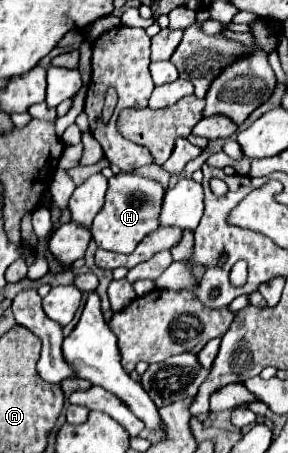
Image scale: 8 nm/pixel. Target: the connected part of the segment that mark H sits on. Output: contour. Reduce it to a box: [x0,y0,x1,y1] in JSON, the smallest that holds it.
[92,172,164,254]

